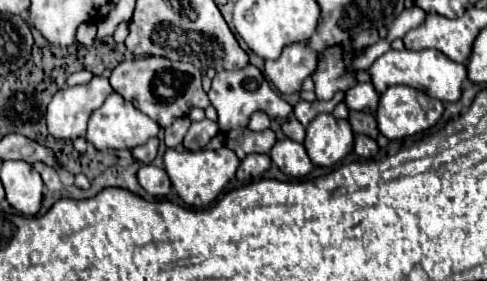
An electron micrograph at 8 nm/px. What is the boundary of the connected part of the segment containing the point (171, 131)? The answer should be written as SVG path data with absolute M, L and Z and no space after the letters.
M182 116L180 120L174 120L174 124L166 128L166 136L164 136L166 146L168 146L168 148L174 148L174 146L182 144L182 140L184 140L190 124L192 124L192 122L190 122L190 118L186 118L186 116Z

